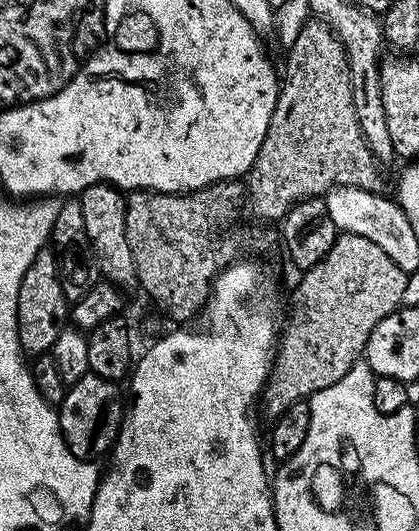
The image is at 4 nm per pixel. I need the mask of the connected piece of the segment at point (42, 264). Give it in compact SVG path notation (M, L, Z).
M45 246L30 262L26 274L22 274L22 286L18 286L18 338L22 351L32 358L51 353L58 334L70 320L70 302L62 290L57 259L55 251Z

